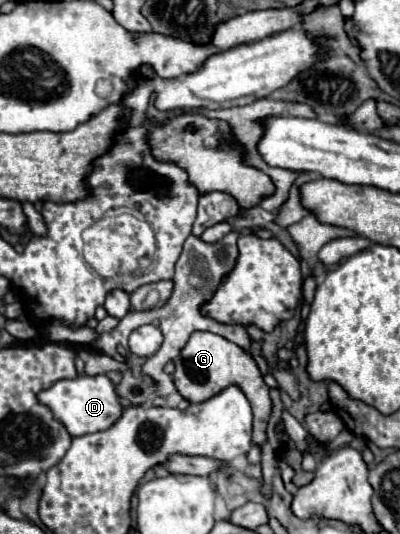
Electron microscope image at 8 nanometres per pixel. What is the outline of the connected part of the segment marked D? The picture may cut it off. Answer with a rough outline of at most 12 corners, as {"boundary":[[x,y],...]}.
{"boundary":[[107,376],[39,392],[71,436],[113,426],[123,404]]}

